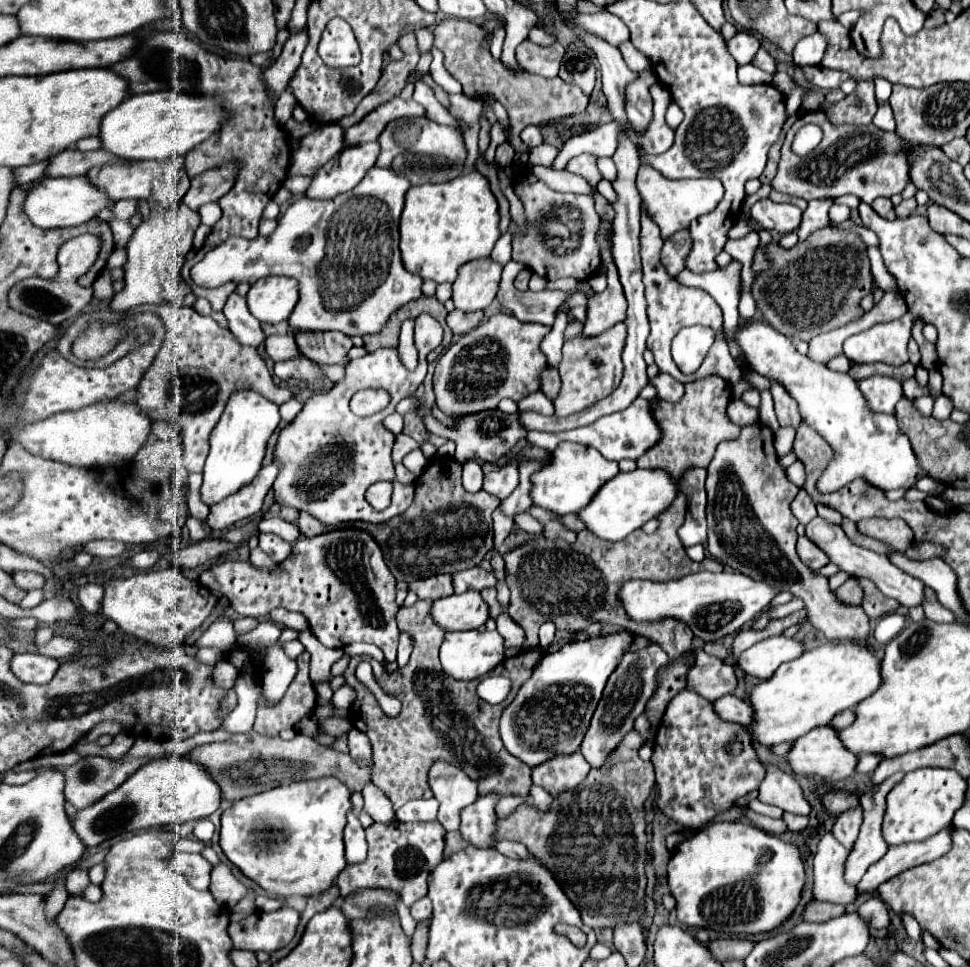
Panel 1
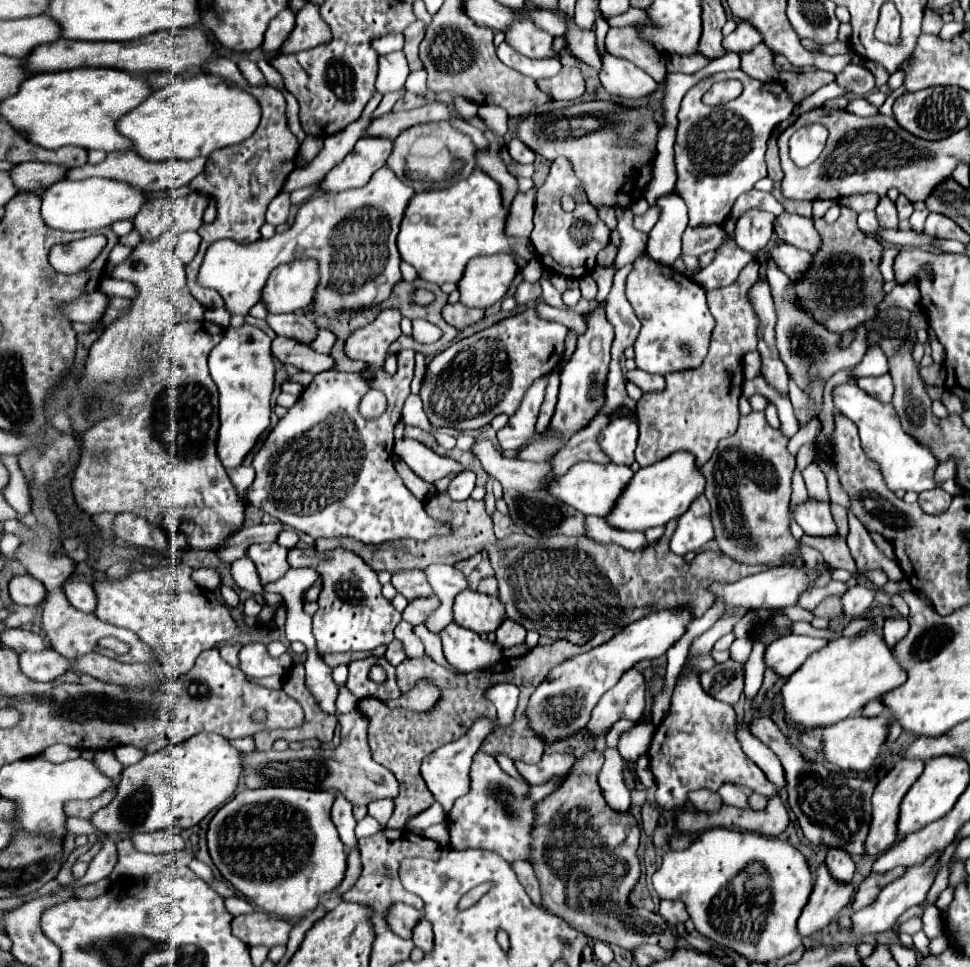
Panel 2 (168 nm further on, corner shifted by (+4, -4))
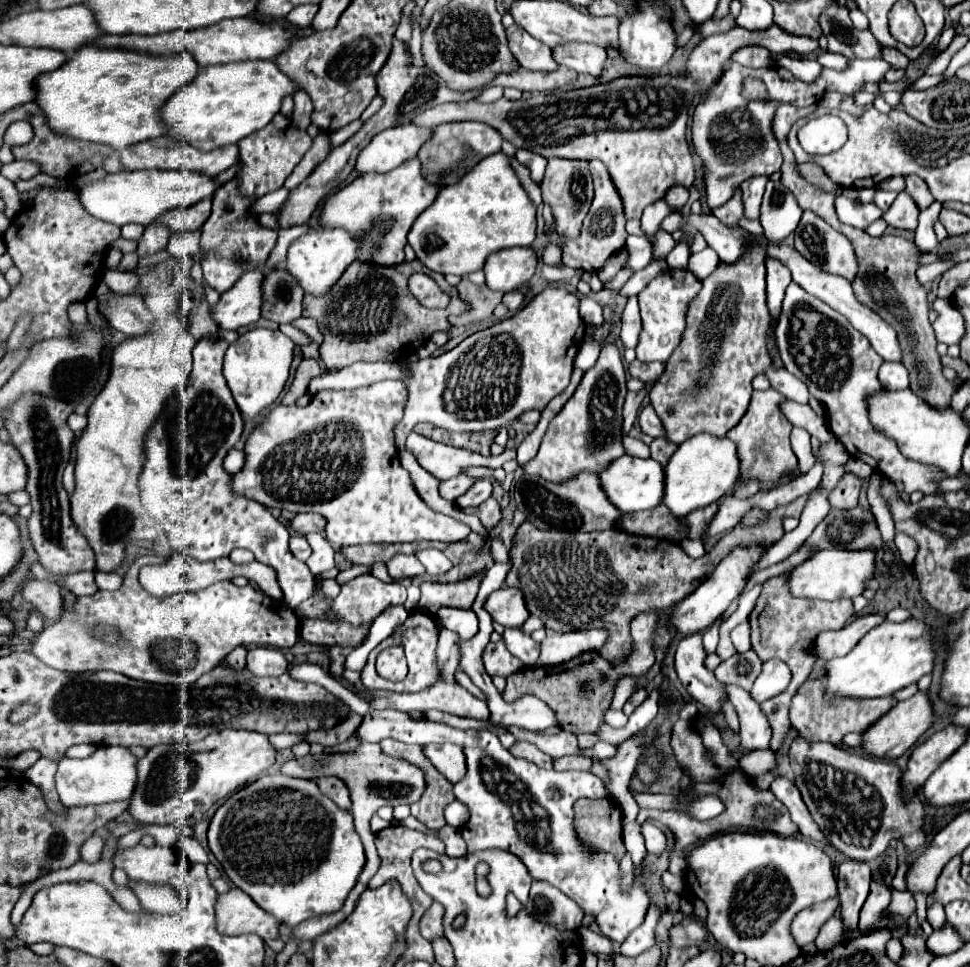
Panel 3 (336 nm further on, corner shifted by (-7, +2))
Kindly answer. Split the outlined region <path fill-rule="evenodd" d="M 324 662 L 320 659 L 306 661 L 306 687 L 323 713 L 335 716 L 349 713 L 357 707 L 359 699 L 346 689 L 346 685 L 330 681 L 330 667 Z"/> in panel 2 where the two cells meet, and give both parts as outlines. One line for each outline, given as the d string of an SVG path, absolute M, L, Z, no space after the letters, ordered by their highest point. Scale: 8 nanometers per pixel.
M320 659L306 661L306 687L323 713L337 716L336 699L339 685L330 681L330 667L324 662Z
M339 685L338 697L336 699L337 716L352 711L357 707L357 702L359 701L345 686L346 685Z

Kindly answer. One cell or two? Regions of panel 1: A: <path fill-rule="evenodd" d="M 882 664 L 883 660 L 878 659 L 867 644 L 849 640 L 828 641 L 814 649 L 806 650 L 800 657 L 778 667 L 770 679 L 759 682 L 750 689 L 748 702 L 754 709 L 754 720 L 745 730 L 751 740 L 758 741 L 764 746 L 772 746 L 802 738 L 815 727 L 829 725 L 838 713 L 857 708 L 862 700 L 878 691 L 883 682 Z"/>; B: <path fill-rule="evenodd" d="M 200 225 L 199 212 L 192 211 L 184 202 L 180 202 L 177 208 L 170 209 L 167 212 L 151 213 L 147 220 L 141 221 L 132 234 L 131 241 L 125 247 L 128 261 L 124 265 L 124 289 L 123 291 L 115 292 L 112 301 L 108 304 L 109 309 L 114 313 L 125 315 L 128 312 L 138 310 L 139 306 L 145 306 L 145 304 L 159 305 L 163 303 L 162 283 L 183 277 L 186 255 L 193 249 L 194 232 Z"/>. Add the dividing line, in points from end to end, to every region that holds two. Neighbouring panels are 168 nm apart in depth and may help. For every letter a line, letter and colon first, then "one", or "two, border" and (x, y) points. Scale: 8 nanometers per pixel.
A: one
B: one

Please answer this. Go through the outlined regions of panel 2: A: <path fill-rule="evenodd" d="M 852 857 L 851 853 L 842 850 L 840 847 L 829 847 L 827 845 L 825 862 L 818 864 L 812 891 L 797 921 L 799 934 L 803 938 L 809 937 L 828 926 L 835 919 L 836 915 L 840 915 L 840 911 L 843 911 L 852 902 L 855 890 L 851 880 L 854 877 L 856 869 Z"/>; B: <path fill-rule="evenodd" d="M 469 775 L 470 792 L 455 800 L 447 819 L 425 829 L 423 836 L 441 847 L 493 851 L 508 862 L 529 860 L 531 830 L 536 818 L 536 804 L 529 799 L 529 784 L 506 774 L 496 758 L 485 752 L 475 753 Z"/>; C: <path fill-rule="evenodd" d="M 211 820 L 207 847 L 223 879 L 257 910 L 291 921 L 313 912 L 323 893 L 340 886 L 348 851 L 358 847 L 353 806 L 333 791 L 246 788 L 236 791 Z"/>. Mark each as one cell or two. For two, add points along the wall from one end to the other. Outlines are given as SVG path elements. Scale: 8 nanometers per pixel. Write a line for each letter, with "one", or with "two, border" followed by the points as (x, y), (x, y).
A: two, border (825, 861), (825, 865), (832, 875), (840, 881), (850, 882)
B: two, border (447, 818), (448, 832), (448, 846)
C: two, border (337, 793), (331, 806), (330, 816), (339, 839), (348, 850)

